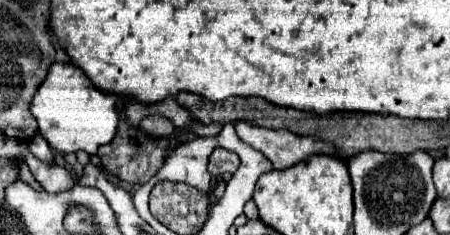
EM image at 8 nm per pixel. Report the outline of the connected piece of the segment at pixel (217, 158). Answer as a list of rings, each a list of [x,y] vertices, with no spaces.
[[[215,149],[215,153],[211,155],[211,161],[209,161],[209,173],[211,173],[213,177],[223,175],[227,169],[229,169],[229,175],[231,175],[233,171],[237,171],[237,167],[239,167],[239,159],[237,159],[237,155],[231,153],[231,151]]]

